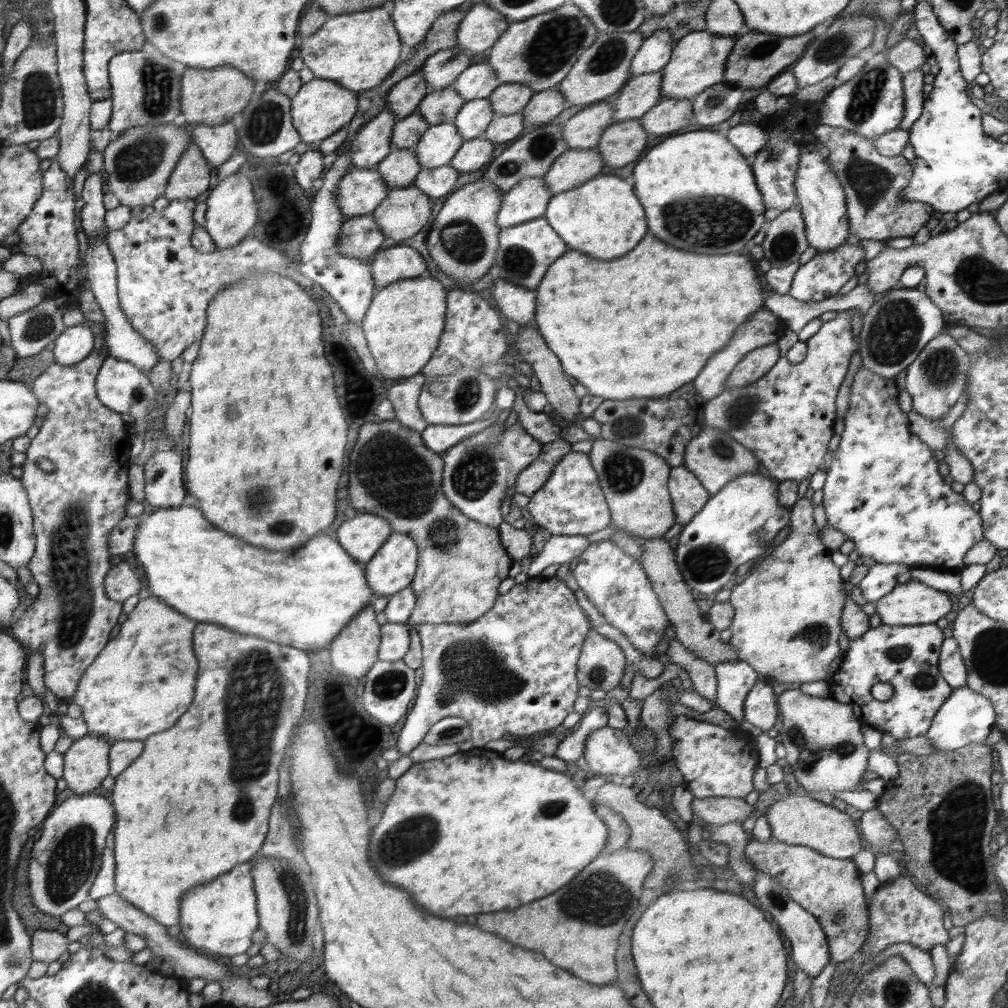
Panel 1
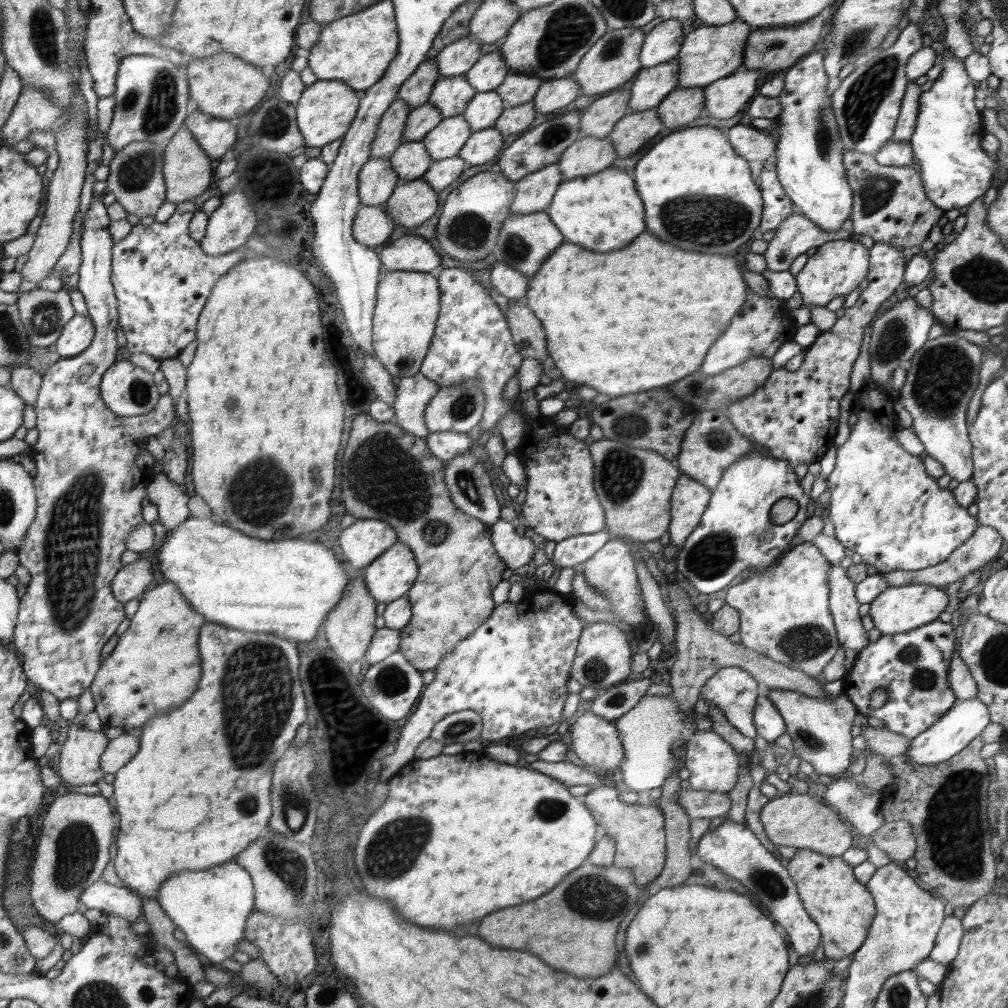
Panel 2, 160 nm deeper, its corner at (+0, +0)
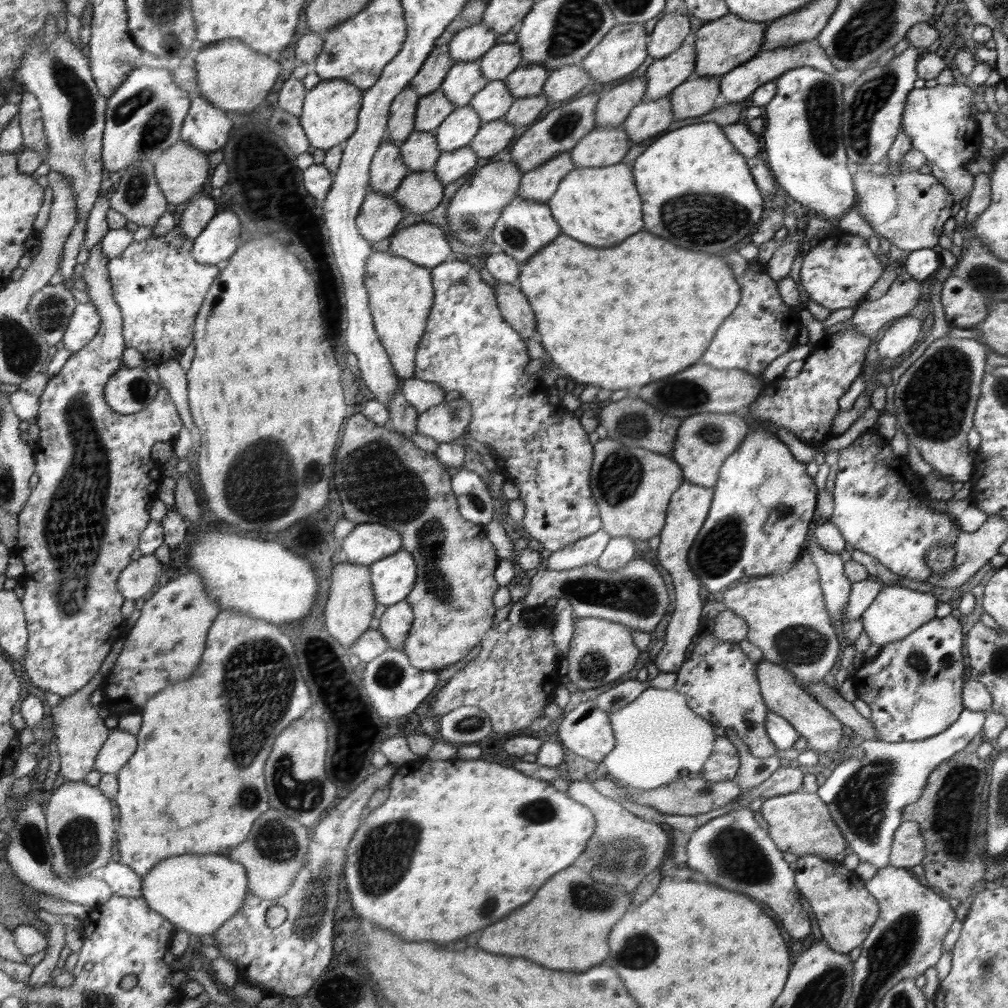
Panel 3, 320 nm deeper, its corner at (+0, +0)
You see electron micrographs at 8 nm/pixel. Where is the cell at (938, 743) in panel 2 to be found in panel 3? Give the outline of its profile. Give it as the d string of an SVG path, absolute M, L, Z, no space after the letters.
M965 708L959 717L944 731L925 739L886 742L865 740L860 744L864 750L862 758L855 758L851 753L834 768L824 784L819 786L817 796L820 797L829 808L830 816L836 826L842 832L848 846L859 858L859 862L870 862L876 868L884 868L890 864L889 856L894 833L900 826L903 808L914 805L922 797L922 790L926 786L930 773L951 756L957 755L964 747L983 730L986 712Z

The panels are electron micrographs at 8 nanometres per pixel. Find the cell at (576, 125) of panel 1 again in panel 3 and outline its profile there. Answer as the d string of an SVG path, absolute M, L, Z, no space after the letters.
M644 76L607 87L594 109L596 125L617 127L622 125L630 112L643 102L647 81Z

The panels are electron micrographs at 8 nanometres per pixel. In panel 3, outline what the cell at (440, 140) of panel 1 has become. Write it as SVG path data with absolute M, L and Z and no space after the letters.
M467 105L455 108L441 125L430 133L437 137L437 145L442 153L452 152L469 146L481 125L480 115L476 110L472 110L472 106Z

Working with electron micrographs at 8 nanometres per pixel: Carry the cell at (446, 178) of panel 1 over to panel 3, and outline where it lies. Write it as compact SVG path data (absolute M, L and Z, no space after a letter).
M465 146L452 152L441 153L432 171L438 180L446 186L474 169L476 162L478 162L478 157L475 152L469 146Z

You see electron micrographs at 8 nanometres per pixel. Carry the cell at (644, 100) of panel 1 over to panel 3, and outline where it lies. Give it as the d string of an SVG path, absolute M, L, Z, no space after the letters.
M682 44L672 55L654 60L644 75L647 89L642 100L652 102L670 95L674 88L693 76L695 61L696 50L692 44Z

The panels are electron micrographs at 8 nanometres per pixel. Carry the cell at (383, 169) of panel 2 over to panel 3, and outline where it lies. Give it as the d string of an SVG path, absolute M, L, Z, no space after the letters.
M384 139L373 156L369 169L369 188L383 195L393 195L408 177L408 166L401 156L401 144Z

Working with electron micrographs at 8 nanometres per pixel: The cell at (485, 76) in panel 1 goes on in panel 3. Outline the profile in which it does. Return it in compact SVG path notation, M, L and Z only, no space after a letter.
M514 43L497 44L478 61L486 82L504 80L521 64L521 50Z

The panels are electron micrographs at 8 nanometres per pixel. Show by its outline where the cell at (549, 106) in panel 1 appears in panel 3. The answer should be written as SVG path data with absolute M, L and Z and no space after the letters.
M578 66L558 68L550 72L543 86L542 94L546 96L548 105L559 106L581 92L592 82L588 72Z

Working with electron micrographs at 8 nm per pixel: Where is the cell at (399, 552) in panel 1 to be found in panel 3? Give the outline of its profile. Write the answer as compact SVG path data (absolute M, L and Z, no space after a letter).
M404 548L369 565L372 573L373 592L377 604L392 606L408 599L417 580L417 566L414 558Z

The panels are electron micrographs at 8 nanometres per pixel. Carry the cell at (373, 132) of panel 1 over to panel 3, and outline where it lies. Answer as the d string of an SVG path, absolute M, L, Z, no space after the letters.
M406 86L393 101L389 111L388 131L384 139L402 144L416 130L417 104L420 102L417 90Z

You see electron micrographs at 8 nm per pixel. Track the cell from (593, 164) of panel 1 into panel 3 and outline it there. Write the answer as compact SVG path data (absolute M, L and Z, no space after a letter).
M621 125L595 127L569 151L574 168L602 168L622 161L632 142Z

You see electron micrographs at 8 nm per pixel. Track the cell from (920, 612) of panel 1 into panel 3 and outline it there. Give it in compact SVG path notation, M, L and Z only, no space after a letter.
M897 585L884 586L876 600L861 616L864 632L870 638L870 642L880 648L895 640L902 640L902 638L936 617L936 604L938 602L933 592L917 592Z

